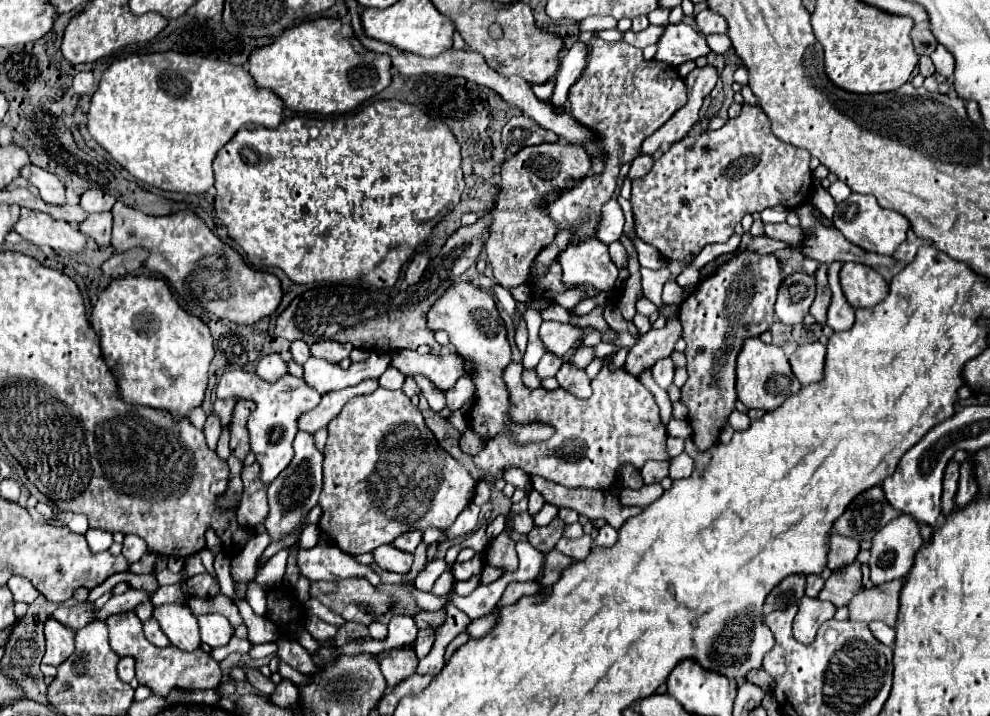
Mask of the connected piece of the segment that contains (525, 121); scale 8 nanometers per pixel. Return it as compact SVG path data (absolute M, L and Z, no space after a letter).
M518 116L510 118L502 130L502 144L506 148L506 156L514 156L514 152L526 148L526 146L536 146L542 142L556 142L558 136L550 130L544 130L538 126L528 116Z

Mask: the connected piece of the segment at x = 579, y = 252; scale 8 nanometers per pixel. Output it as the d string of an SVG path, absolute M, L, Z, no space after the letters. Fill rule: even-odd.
M586 240L560 252L560 264L566 286L592 284L596 290L608 290L618 278L618 268L600 240Z

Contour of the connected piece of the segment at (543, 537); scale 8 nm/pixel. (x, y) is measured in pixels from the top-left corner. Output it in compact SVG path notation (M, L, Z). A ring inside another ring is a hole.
M556 518L548 526L542 526L542 528L534 526L528 532L528 542L542 552L550 552L554 548L554 544L562 538L562 530L564 530L564 522L560 518Z

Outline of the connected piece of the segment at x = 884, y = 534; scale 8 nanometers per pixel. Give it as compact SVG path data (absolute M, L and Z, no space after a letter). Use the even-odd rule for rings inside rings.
M906 514L888 522L872 538L870 548L870 580L884 584L904 578L914 562L916 550L922 546L918 522Z

